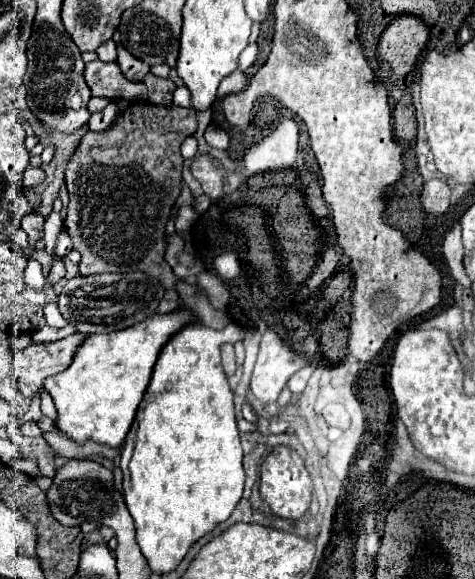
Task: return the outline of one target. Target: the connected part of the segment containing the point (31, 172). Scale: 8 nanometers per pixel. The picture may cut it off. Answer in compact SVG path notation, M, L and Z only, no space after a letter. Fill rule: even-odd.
M28 166L24 172L24 188L36 188L44 182L44 170L36 166Z

